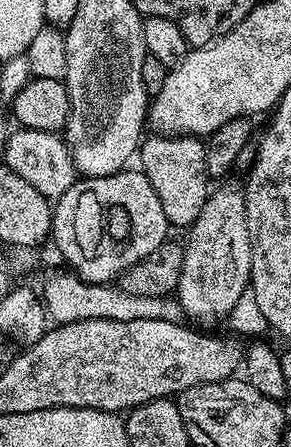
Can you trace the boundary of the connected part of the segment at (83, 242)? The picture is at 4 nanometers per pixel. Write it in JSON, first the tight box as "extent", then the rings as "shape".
{"extent":[50,169,169,284],"shape":[[[124,169],[112,175],[97,177],[96,179],[90,177],[80,178],[54,204],[50,234],[53,236],[53,241],[55,239],[56,245],[59,246],[60,253],[72,263],[70,266],[73,268],[74,273],[87,283],[110,284],[112,281],[118,280],[119,276],[126,273],[130,267],[137,265],[137,261],[141,261],[145,257],[152,255],[152,253],[154,253],[168,238],[167,231],[169,232],[169,224],[165,217],[165,213],[161,209],[161,201],[157,201],[157,193],[153,193],[153,185],[149,185],[149,181],[143,175],[142,170],[131,170],[132,169]]]}

